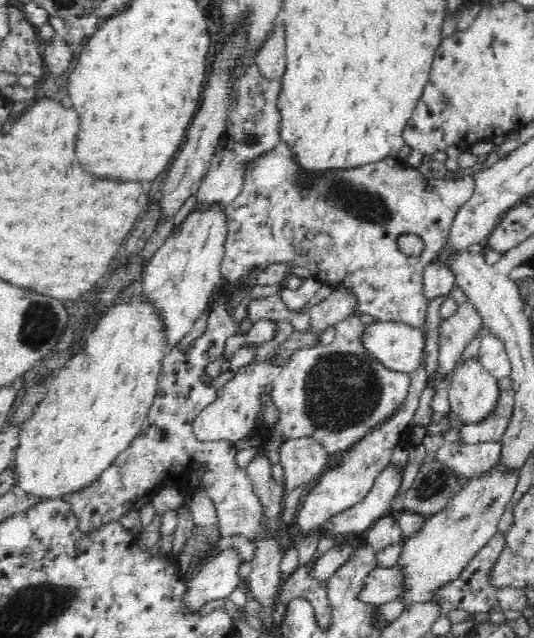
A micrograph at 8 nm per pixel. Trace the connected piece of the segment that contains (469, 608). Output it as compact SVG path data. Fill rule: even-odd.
M496 532L494 537L490 538L490 541L474 555L472 561L466 565L466 569L460 573L460 577L454 583L446 585L444 589L440 589L436 593L436 597L445 598L448 601L456 603L460 606L460 609L467 611L470 615L476 613L485 612L488 613L490 605L498 605L502 601L502 593L506 591L506 587L498 588L494 582L492 582L492 569L494 565L498 563L498 557L500 553L504 551L506 547L506 533Z

